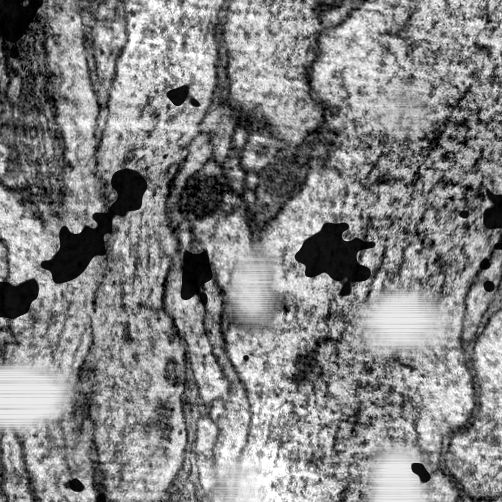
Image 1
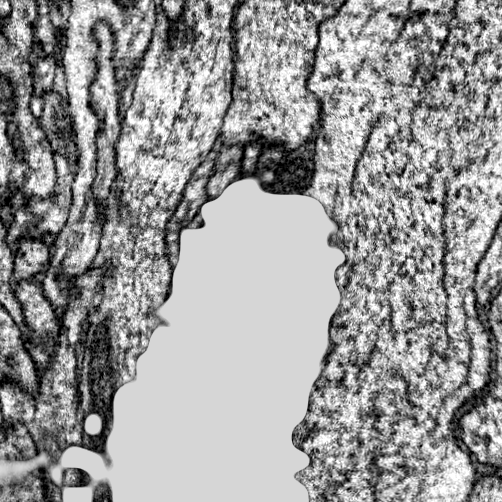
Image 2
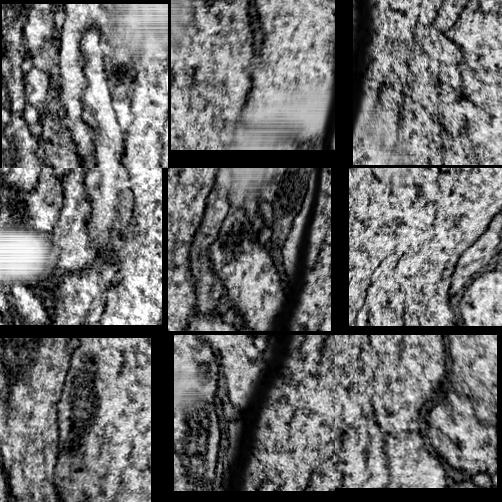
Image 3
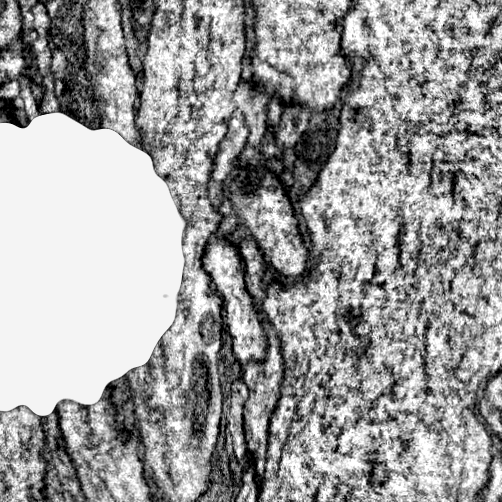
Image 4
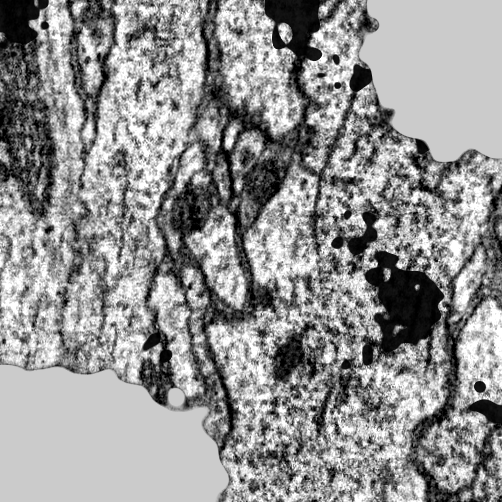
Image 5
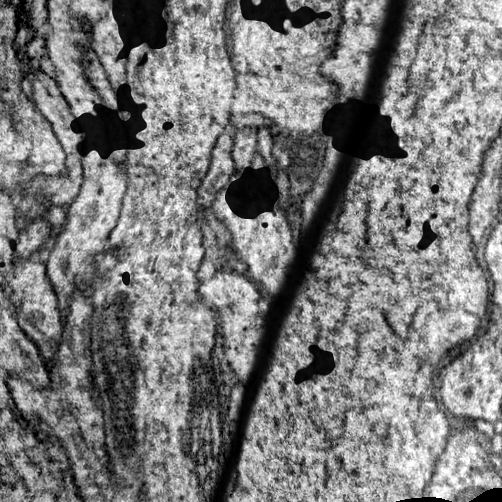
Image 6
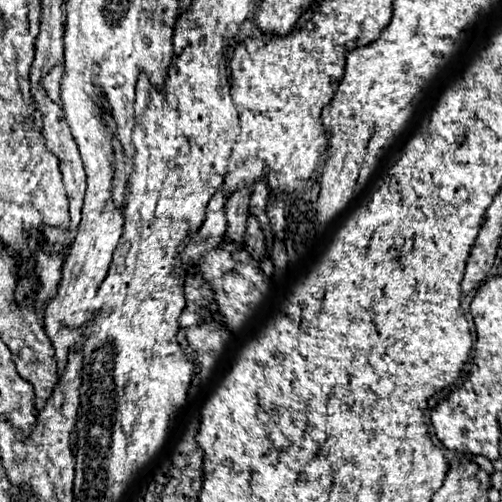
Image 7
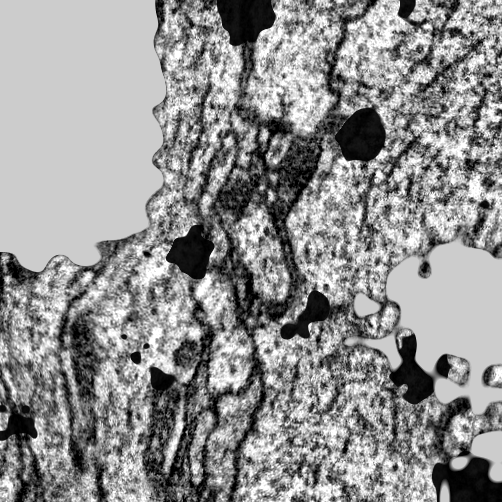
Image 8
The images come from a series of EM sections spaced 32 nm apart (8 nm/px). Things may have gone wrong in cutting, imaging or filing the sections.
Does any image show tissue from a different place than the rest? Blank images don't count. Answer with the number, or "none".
none

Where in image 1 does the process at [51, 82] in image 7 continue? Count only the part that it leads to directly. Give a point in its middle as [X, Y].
[14, 91]

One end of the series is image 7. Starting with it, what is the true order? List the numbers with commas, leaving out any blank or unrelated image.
7, 6, 2, 3, 8, 4, 1, 5

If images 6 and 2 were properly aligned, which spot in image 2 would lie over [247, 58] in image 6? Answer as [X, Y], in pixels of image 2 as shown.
[245, 68]

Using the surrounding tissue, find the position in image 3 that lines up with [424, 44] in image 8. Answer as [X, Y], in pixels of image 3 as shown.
[381, 23]

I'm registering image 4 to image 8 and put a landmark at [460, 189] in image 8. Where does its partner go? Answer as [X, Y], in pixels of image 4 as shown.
[485, 151]

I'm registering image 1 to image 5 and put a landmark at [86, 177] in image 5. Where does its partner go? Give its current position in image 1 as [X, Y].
[99, 175]

